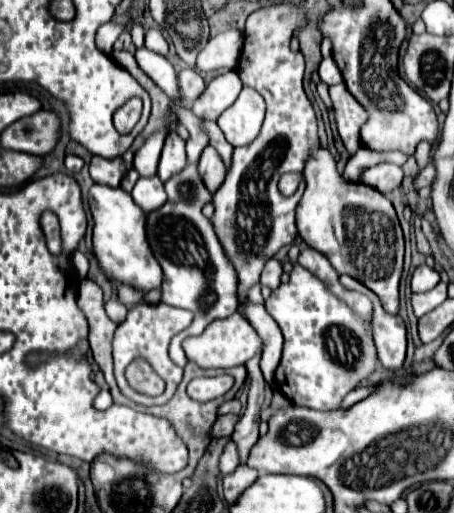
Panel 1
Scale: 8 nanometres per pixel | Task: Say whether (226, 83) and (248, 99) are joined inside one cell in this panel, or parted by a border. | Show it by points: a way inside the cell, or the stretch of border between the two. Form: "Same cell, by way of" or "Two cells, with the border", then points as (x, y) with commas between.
Two cells, with the border (217, 121), (219, 116), (235, 103), (244, 86)

